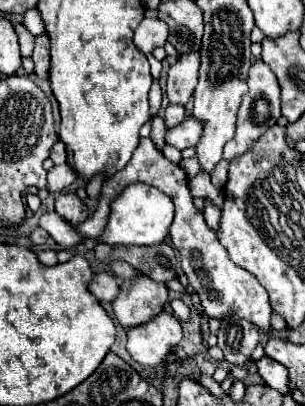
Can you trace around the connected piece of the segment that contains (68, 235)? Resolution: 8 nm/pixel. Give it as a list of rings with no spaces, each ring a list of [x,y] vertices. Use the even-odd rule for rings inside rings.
[[[44,212],[40,216],[40,222],[38,222],[40,228],[44,228],[60,246],[64,248],[72,248],[74,244],[82,242],[80,234],[74,230],[74,226],[70,226],[68,222],[64,222],[56,212]]]

